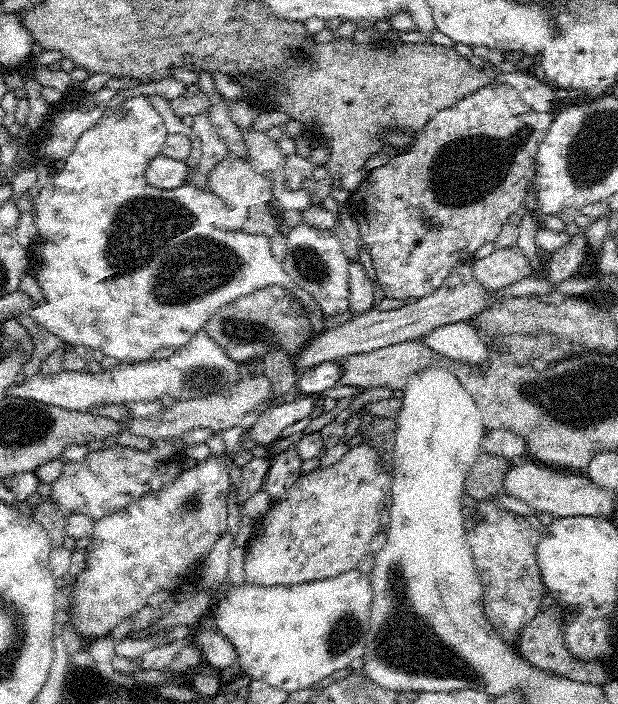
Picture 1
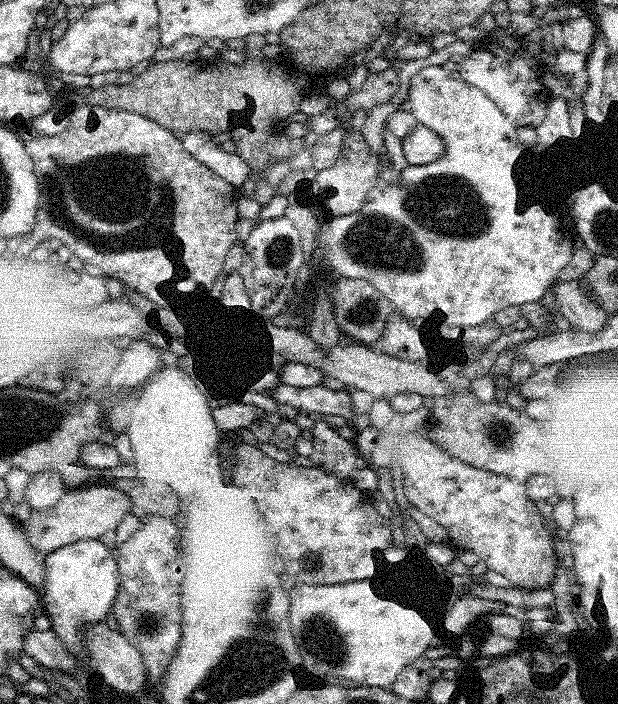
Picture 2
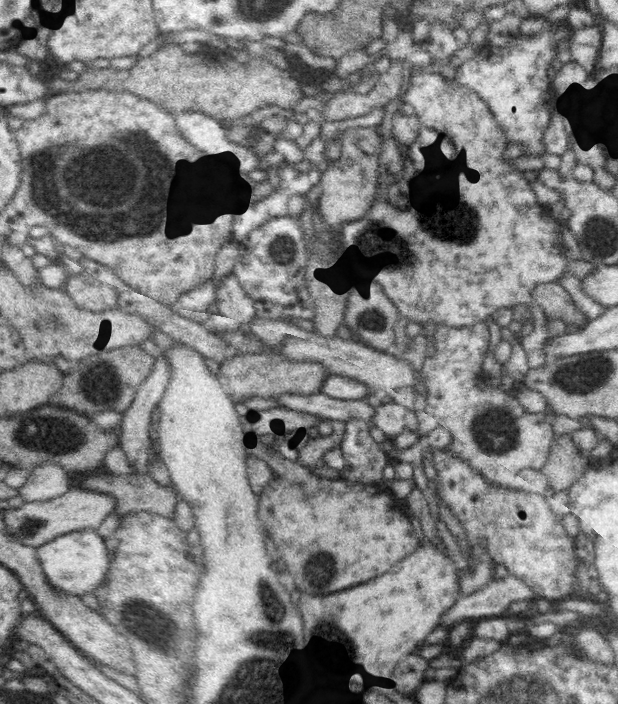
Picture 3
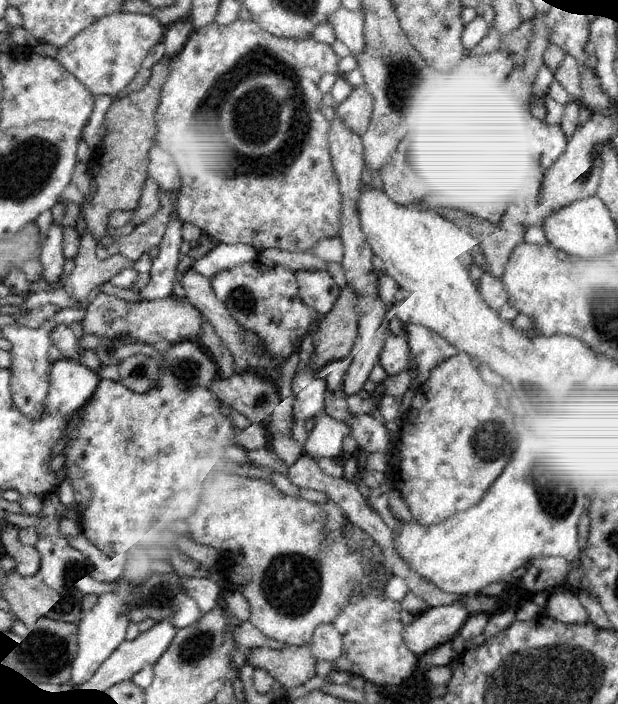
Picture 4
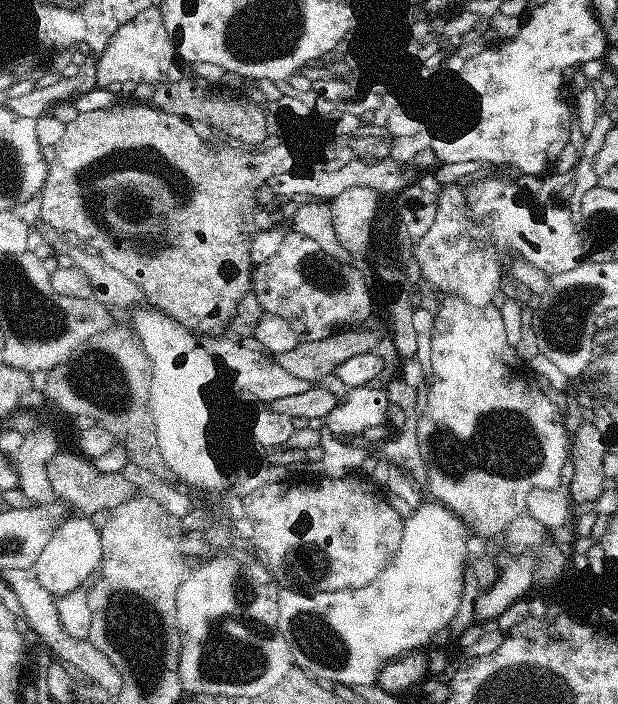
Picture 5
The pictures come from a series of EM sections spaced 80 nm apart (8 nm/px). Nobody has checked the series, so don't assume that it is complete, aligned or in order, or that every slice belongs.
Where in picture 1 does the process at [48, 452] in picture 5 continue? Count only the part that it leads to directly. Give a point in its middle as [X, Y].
[606, 471]

